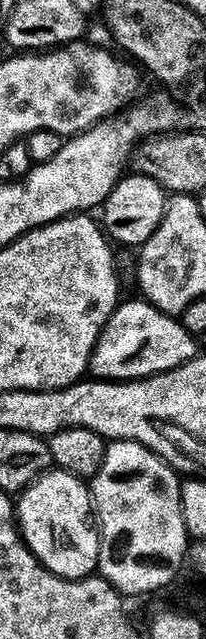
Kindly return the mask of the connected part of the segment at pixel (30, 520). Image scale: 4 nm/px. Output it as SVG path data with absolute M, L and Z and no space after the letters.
M44 472L22 492L17 504L17 523L23 542L53 575L63 580L86 580L96 575L99 530L93 523L91 489L84 481L68 472Z

